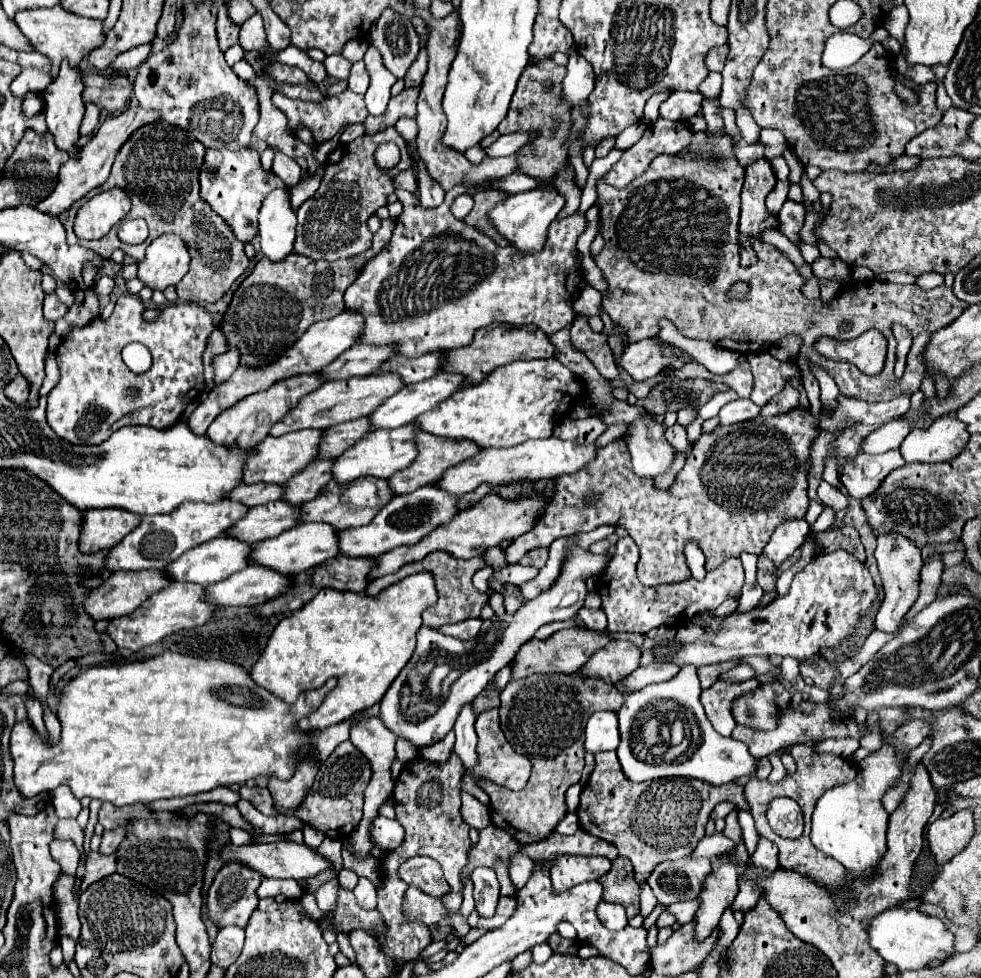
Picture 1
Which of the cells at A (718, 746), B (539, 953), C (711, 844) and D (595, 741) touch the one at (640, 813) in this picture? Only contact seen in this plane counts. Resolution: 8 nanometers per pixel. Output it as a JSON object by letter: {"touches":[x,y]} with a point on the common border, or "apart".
{"A":{"touches":[666,777]},"B":"apart","C":{"touches":[695,846]},"D":{"touches":[604,751]}}

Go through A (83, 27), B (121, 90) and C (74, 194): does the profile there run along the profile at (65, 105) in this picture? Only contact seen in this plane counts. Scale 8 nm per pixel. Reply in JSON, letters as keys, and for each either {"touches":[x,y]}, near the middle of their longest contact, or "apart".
{"A":{"touches":[60,67]},"B":{"touches":[82,89]},"C":{"touches":[78,155]}}

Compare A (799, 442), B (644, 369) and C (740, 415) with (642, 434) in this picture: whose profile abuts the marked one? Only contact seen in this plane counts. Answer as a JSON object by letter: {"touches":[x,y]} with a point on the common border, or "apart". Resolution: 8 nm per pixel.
{"A":{"touches":[632,465]},"B":"apart","C":"apart"}

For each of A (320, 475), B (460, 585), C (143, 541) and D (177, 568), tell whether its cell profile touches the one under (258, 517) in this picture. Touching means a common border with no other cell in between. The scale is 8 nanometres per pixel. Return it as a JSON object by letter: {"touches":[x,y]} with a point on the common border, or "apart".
{"A":{"touches":[289,503]},"B":"apart","C":{"touches":[236,522]},"D":{"touches":[238,539]}}

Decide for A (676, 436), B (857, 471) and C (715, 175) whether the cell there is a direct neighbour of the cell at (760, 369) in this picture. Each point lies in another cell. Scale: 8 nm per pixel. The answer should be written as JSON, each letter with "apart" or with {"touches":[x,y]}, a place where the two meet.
{"A":"apart","B":"apart","C":{"touches":[757,351]}}

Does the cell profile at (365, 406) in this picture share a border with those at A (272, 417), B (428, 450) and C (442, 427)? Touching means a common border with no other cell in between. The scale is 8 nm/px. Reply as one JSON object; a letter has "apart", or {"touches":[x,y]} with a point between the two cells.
{"A":{"touches":[293,406]},"B":"apart","C":"apart"}

